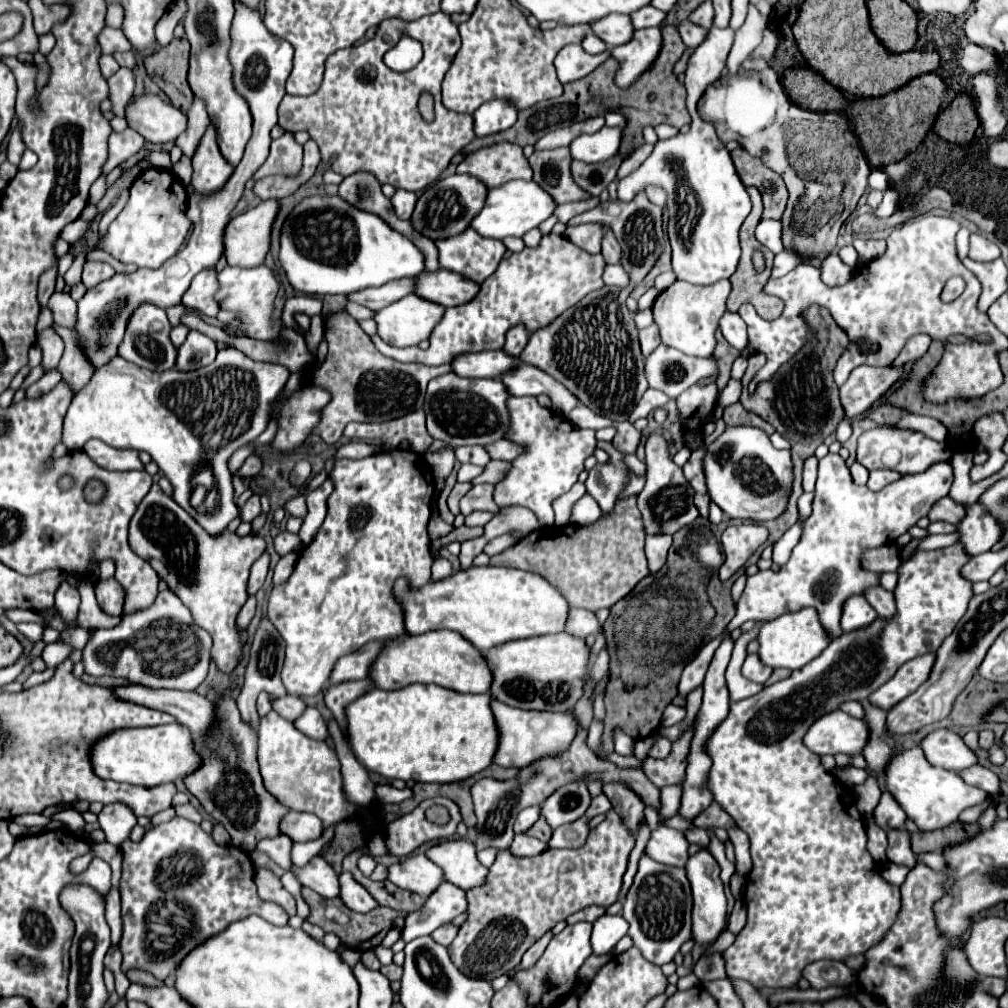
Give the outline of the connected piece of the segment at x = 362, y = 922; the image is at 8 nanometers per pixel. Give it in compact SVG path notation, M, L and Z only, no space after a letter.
M307 886L301 888L301 894L303 894L303 900L309 904L309 910L311 910L307 922L321 926L325 932L333 932L333 934L337 934L337 936L341 938L343 944L347 944L349 948L359 950L359 952L365 952L365 950L373 950L373 948L377 948L377 946L381 944L381 940L385 938L385 934L389 932L393 918L399 916L395 910L391 910L391 908L383 908L383 906L377 906L377 908L373 908L371 912L359 914L359 912L349 910L341 900L319 898L319 894L315 894L315 892L313 892L311 888L307 888Z

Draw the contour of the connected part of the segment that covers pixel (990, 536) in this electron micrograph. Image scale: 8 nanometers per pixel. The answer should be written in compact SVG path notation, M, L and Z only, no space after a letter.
M967 506L967 514L959 524L961 544L969 554L983 554L999 540L999 524L989 518L983 506Z

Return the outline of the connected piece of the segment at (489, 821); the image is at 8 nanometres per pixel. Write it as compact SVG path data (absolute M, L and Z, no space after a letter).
M579 728L579 734L575 736L575 742L571 744L571 750L567 750L567 754L563 754L563 758L545 758L543 762L535 762L535 766L525 766L523 770L519 770L519 776L507 782L499 782L493 778L483 778L479 780L473 788L471 788L471 796L473 796L473 804L475 804L475 814L477 814L477 850L481 848L499 848L505 850L511 846L513 842L513 822L519 814L519 810L527 808L527 806L537 806L539 802L543 802L543 798L551 796L557 788L571 784L571 782L593 782L599 780L603 784L611 784L611 782L619 782L625 784L627 788L631 788L645 806L655 808L657 812L661 810L661 790L645 778L641 768L619 768L613 762L603 762L599 758L595 758L595 754L587 748L585 736L587 732L583 728Z

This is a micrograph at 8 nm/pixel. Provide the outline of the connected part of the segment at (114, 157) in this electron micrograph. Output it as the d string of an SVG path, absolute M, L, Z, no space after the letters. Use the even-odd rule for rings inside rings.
M131 128L123 130L123 132L113 132L109 136L109 160L107 160L107 166L103 168L103 172L111 172L117 164L125 162L127 158L131 158L133 154L137 154L143 146L147 144L147 140L137 132L133 132ZM135 142L137 142L137 148L135 148Z

